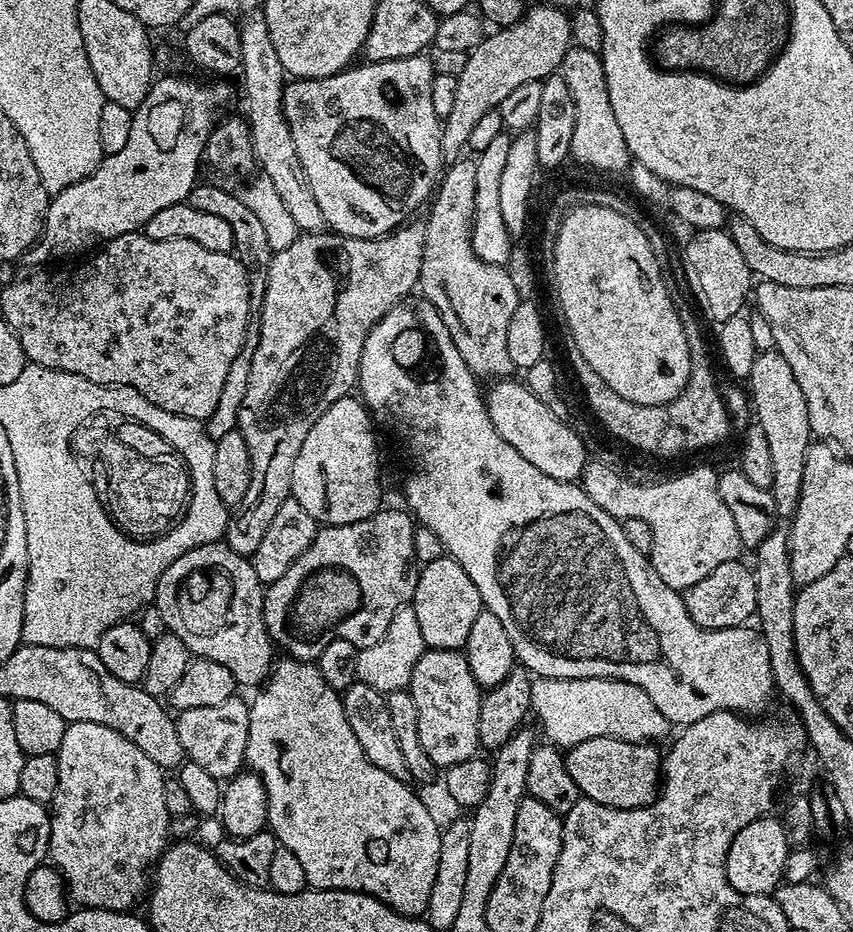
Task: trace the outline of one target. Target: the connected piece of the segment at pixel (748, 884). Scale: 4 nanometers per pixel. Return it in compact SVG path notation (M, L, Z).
M772 814L759 816L754 822L742 826L742 830L738 830L734 842L730 842L730 850L726 854L726 878L730 882L730 886L734 886L734 890L738 890L743 896L772 894L785 879L790 851L789 831L779 819L776 821L774 817L775 815Z

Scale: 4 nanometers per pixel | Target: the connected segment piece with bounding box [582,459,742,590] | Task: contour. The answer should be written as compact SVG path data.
M595 460L584 465L584 493L595 504L608 509L612 516L624 520L642 518L642 522L650 526L652 568L666 586L686 590L694 586L694 582L702 582L714 566L741 559L742 545L734 527L734 518L730 518L730 510L726 510L722 498L718 498L717 469L708 468L699 472L692 468L661 484L635 484L622 473L615 472L610 465Z

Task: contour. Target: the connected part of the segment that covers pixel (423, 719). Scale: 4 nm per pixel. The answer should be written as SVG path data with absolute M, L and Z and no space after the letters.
M451 648L425 650L422 658L418 658L414 666L414 674L407 691L412 693L414 707L418 709L418 739L422 741L422 750L426 750L426 758L430 758L430 762L434 762L437 769L447 770L456 763L473 759L481 751L478 738L478 714L482 689L474 674L470 674L468 658L463 651Z

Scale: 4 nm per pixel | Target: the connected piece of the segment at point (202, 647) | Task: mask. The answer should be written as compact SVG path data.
M227 542L200 544L166 566L156 583L154 607L164 619L165 629L182 638L193 657L213 660L218 662L218 666L226 666L237 685L244 687L245 684L246 687L255 689L267 681L274 667L274 640L269 625L268 628L264 625L265 591L265 585L260 583L258 574L254 574L254 566L249 557L240 556Z

